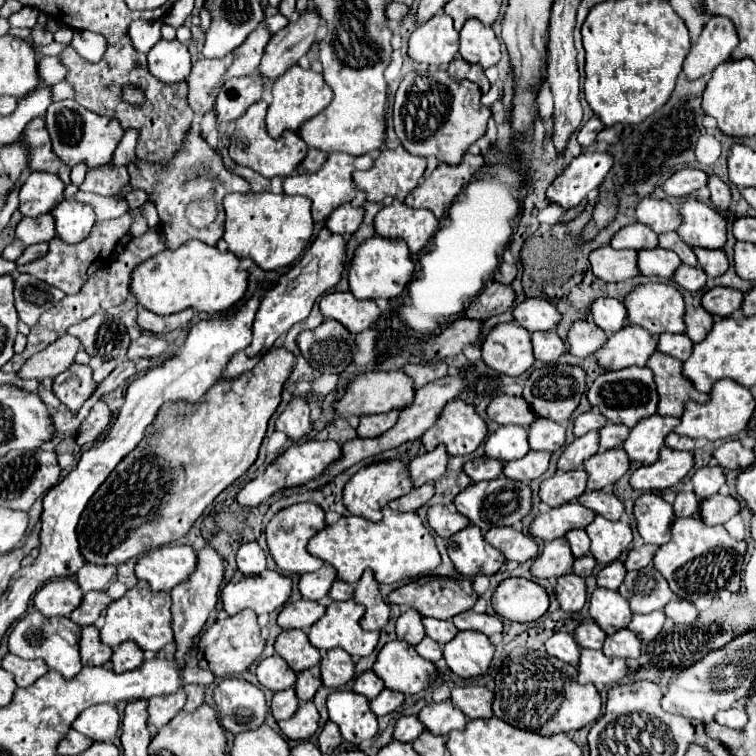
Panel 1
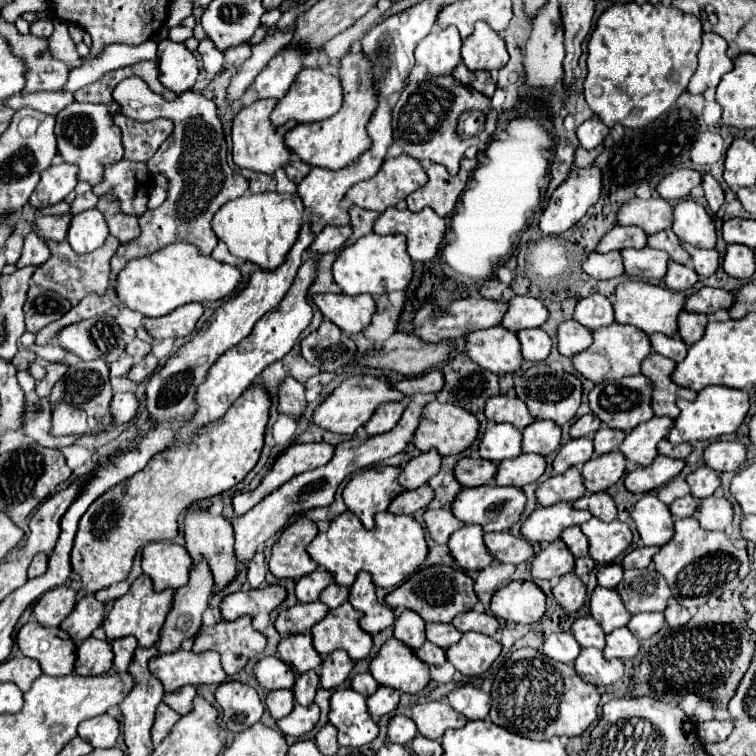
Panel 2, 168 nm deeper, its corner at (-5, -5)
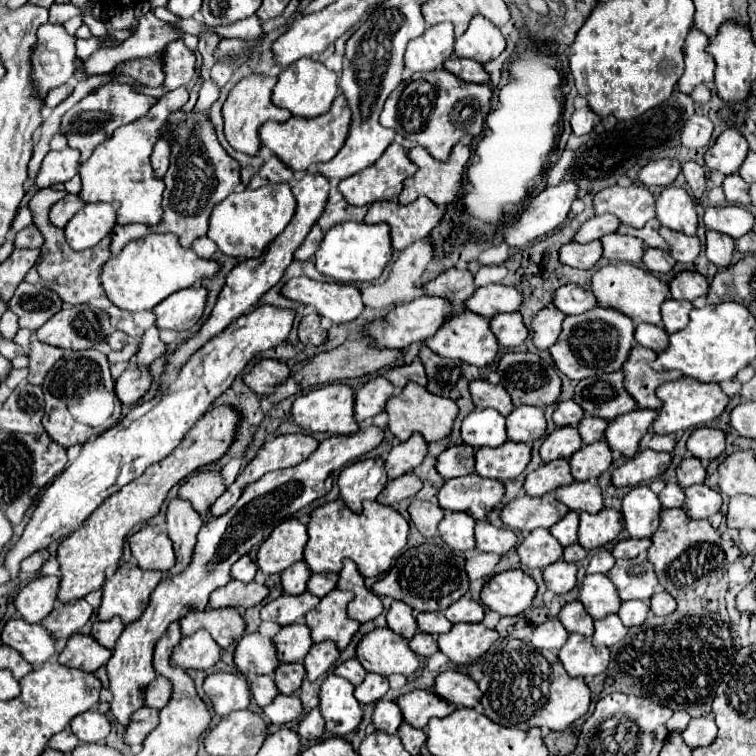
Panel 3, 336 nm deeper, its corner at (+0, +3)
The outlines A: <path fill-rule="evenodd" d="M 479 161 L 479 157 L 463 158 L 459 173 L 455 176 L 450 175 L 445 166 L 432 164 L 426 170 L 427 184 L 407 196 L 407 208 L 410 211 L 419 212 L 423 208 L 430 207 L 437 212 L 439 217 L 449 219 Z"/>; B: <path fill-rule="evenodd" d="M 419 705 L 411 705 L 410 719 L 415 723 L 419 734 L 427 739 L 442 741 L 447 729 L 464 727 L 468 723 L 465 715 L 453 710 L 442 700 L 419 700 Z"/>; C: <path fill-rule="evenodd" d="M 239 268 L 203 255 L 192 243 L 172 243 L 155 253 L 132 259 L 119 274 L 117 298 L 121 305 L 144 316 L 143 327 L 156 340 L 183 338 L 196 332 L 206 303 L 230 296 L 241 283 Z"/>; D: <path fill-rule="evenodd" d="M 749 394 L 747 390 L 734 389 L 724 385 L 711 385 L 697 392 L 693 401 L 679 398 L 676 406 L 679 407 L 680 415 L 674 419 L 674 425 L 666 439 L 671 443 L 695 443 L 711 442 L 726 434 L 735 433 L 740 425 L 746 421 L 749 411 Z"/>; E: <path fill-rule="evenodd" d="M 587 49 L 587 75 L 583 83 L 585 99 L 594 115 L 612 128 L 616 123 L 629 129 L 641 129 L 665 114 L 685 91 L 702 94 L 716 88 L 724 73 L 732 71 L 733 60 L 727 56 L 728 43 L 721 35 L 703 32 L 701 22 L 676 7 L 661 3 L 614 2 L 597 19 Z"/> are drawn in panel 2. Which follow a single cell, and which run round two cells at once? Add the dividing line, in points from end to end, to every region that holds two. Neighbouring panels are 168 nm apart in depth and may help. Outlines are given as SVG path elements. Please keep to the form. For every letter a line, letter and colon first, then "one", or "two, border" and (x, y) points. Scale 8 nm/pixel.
A: one
B: one
C: two, border (204, 305), (201, 302), (191, 302), (179, 306), (163, 316), (144, 317)
D: one
E: two, border (703, 32), (701, 44), (697, 52), (697, 65), (694, 73), (688, 80), (687, 89)

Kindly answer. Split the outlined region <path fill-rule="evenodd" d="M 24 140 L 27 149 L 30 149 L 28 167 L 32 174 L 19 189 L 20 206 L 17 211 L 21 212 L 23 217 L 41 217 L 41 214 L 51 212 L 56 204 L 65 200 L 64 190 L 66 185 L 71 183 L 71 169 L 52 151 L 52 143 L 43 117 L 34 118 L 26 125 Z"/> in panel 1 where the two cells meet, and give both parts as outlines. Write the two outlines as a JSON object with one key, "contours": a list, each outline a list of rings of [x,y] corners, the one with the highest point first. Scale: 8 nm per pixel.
{"contours":[[[[43,117],[34,118],[26,125],[24,140],[27,149],[30,149],[28,167],[31,171],[40,170],[57,174],[64,185],[71,183],[71,169],[52,151],[52,143]]],[[[32,171],[19,189],[20,206],[17,211],[23,217],[41,217],[65,200],[63,180],[50,172]]]]}

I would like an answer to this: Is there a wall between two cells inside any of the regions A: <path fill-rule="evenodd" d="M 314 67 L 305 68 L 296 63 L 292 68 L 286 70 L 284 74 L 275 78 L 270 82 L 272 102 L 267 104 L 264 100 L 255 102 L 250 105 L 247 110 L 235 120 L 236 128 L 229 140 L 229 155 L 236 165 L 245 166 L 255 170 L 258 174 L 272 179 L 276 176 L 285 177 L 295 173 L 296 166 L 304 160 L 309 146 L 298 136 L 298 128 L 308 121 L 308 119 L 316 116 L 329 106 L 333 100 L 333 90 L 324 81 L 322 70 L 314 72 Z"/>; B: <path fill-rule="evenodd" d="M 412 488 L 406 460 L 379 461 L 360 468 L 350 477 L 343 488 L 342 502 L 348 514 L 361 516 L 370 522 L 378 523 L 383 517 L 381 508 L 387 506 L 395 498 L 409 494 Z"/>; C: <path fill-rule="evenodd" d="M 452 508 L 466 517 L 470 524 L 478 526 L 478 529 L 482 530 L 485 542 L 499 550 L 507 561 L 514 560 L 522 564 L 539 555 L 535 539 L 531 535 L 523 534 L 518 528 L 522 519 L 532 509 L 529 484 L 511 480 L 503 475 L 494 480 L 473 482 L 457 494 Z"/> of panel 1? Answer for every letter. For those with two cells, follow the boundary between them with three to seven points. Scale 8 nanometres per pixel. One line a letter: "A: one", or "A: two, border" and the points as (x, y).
A: two, border (269, 105), (264, 119), (267, 132), (272, 137), (279, 137), (288, 129), (296, 133)
B: one
C: two, border (517, 528), (514, 526), (492, 526), (483, 533)

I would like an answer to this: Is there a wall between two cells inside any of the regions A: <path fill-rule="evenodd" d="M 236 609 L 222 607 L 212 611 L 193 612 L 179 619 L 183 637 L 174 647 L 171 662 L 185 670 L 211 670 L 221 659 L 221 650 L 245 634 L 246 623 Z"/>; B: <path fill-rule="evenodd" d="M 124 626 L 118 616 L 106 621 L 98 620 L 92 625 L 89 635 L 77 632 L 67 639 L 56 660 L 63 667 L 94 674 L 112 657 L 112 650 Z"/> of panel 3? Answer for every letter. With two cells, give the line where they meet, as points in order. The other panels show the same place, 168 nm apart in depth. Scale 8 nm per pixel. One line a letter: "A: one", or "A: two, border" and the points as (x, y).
A: two, border (183, 636), (204, 628), (222, 648)
B: two, border (89, 635), (101, 646), (111, 650)

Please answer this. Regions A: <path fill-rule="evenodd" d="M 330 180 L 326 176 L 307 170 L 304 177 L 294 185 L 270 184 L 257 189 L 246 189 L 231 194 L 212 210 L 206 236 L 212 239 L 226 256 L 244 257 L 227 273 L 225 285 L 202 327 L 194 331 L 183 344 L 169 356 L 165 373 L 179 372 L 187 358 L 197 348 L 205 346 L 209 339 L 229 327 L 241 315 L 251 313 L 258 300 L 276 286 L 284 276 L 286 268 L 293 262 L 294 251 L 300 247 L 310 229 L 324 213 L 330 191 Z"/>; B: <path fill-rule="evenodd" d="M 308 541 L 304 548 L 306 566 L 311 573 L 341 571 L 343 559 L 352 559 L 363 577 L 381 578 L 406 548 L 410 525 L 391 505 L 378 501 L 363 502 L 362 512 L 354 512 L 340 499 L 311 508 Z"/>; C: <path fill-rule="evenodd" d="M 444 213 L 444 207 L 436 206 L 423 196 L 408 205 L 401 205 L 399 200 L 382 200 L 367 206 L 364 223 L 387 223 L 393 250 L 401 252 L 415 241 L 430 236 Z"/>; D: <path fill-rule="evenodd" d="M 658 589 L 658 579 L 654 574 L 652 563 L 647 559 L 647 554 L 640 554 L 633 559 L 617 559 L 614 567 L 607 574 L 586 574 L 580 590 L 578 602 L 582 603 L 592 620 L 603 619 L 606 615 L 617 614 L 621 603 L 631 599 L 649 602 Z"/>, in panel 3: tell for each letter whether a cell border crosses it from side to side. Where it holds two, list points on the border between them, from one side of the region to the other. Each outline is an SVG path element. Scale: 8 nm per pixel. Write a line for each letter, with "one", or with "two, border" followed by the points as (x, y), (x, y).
A: two, border (291, 185), (296, 206), (287, 225), (260, 254), (246, 258)
B: one
C: one
D: two, border (607, 574), (606, 576), (615, 587), (617, 595), (622, 602)

